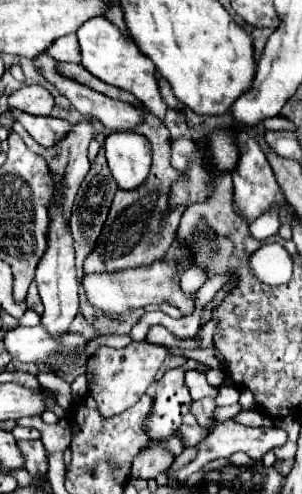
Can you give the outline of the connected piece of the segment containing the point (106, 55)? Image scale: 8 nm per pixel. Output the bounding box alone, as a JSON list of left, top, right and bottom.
[77,18,167,118]

